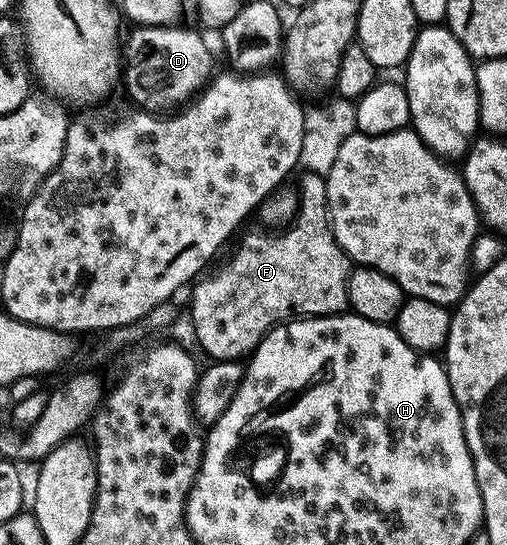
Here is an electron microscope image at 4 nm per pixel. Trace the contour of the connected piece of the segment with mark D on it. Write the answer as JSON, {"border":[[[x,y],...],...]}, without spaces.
{"border":[[[140,25],[128,32],[123,43],[123,87],[129,90],[129,95],[138,103],[145,113],[173,113],[182,105],[201,94],[207,84],[214,78],[213,55],[205,44],[206,36],[200,30],[187,31],[183,25],[172,27],[142,27]]]}

